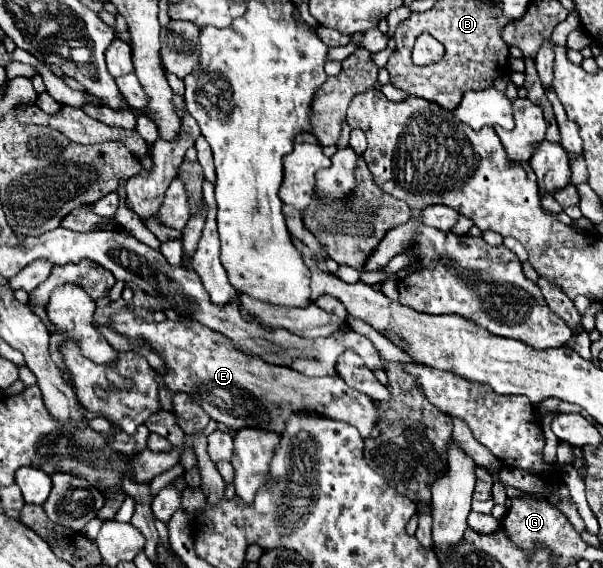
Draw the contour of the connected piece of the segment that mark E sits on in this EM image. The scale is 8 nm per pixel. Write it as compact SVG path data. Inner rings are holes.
M118 312L112 316L112 326L126 336L146 338L164 358L168 374L164 382L170 390L188 392L214 420L226 424L230 430L262 428L282 434L286 420L298 412L314 412L332 420L342 420L358 428L362 436L370 436L374 424L380 420L378 404L352 390L340 376L334 378L306 378L292 368L266 364L258 356L238 352L226 336L212 332L196 320L186 322L146 322L132 312Z

